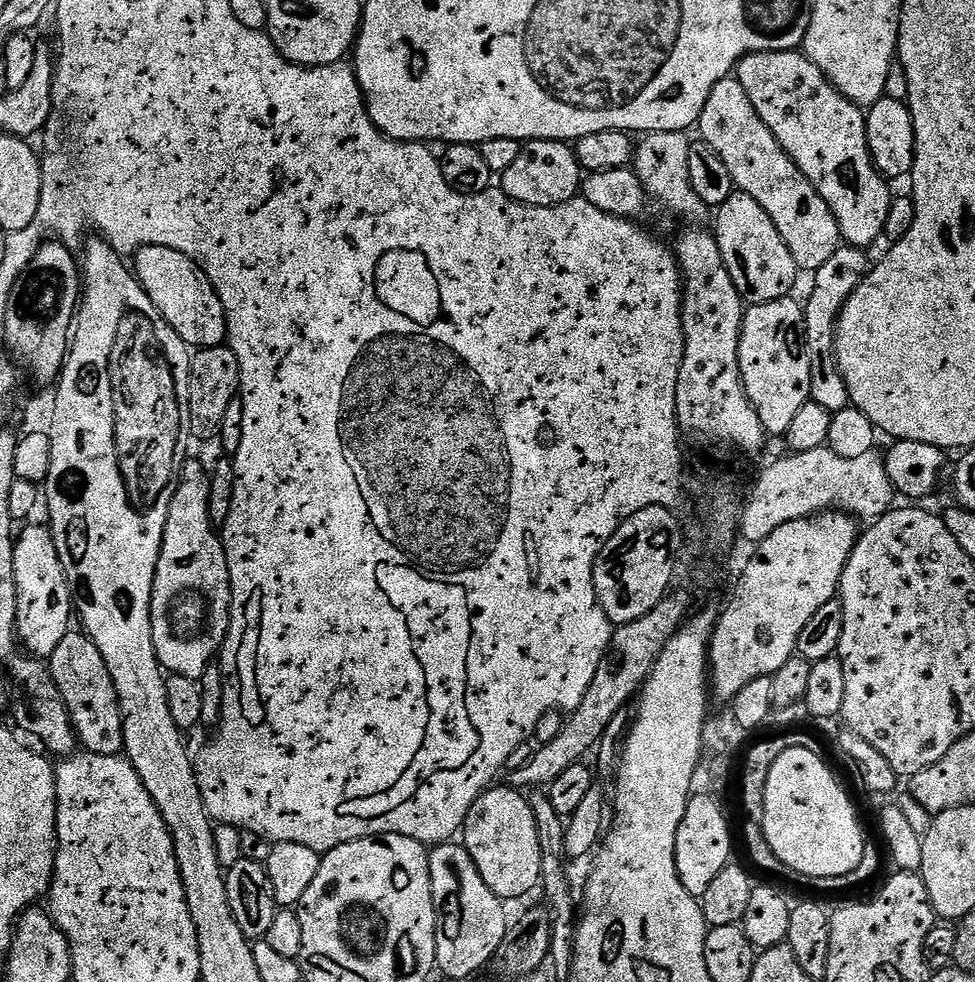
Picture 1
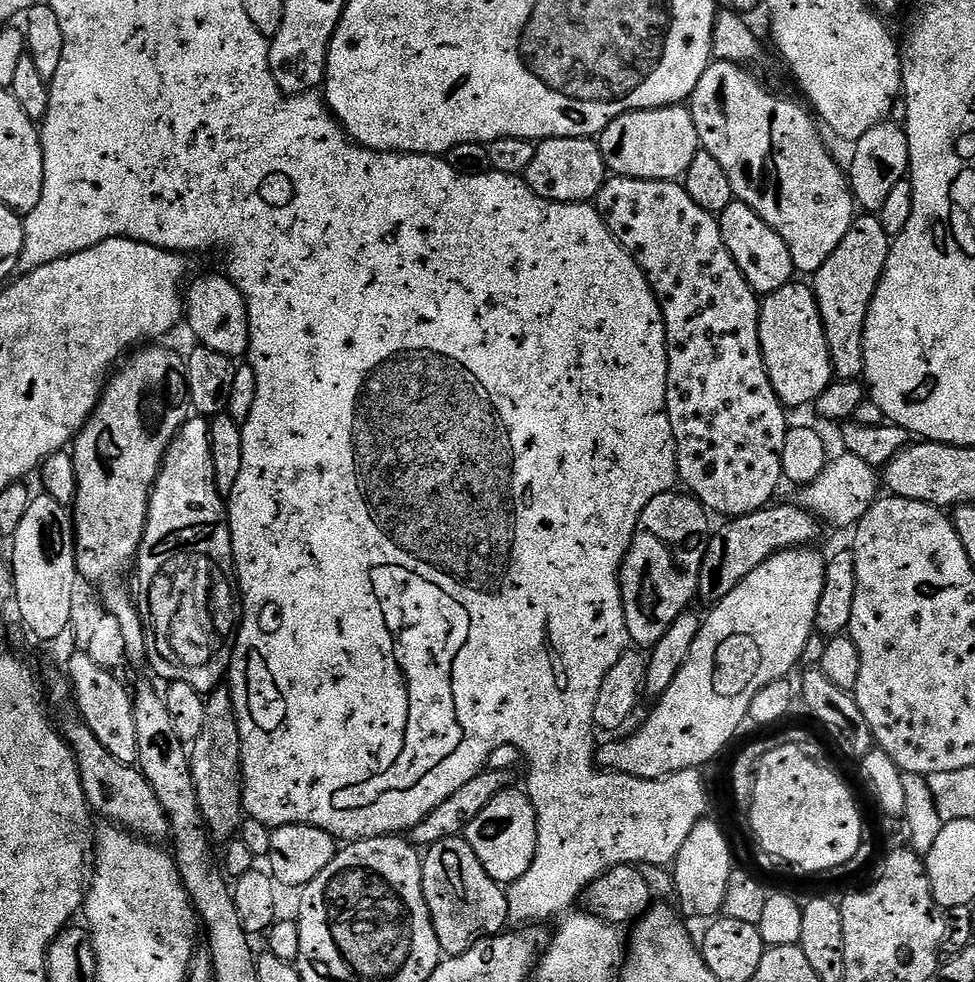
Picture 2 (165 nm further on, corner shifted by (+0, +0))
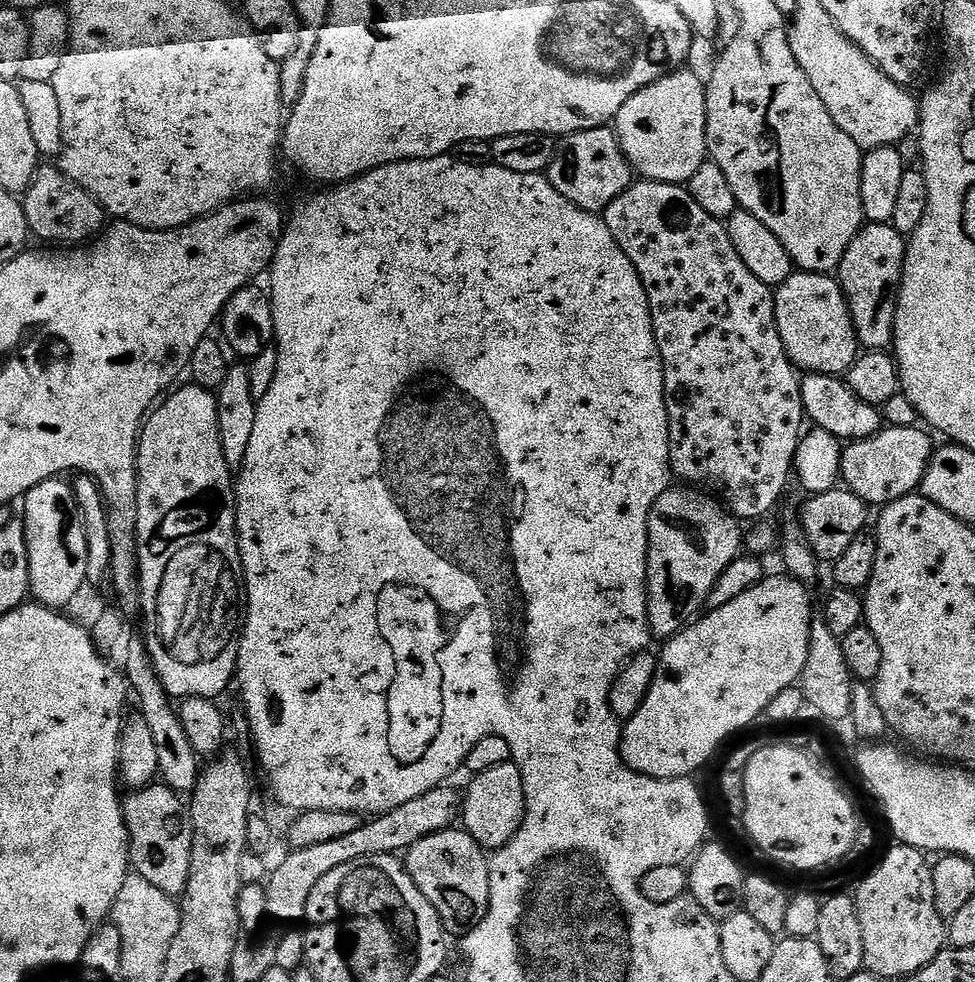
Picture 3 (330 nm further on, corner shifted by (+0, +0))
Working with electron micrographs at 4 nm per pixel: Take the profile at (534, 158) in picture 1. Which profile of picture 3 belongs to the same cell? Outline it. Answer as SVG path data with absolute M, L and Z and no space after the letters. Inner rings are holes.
M611 127L591 128L585 132L575 132L563 137L557 143L556 153L550 162L548 181L574 206L583 212L603 213L627 188L634 183L632 165L620 149L620 139Z

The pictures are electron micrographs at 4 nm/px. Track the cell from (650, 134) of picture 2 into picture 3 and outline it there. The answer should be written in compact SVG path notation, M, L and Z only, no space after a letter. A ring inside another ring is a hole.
M677 70L656 80L650 86L638 90L638 94L624 103L614 121L616 137L620 139L620 149L632 165L633 173L643 179L656 180L660 184L687 185L694 174L709 159L708 139L706 138L706 84L689 70Z

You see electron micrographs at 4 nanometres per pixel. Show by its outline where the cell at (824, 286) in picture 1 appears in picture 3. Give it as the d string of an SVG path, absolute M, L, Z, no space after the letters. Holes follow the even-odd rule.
M868 224L861 227L860 233L854 242L850 242L846 254L840 259L838 283L844 292L852 329L856 332L861 349L880 350L889 343L890 332L886 327L886 317L890 312L890 293L894 286L899 285L900 275L904 272L905 251L905 237L891 224Z

